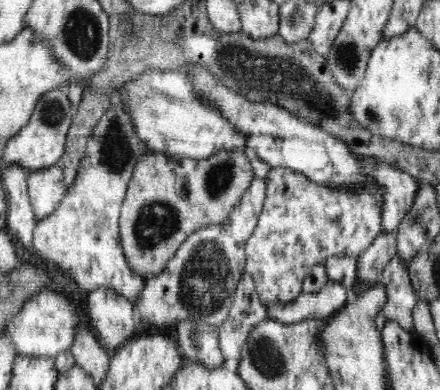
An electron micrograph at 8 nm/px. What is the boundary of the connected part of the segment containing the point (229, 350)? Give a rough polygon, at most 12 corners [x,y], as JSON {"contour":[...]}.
{"contour":[[254,279],[236,286],[218,343],[227,370],[238,372],[251,329],[268,319]]}

